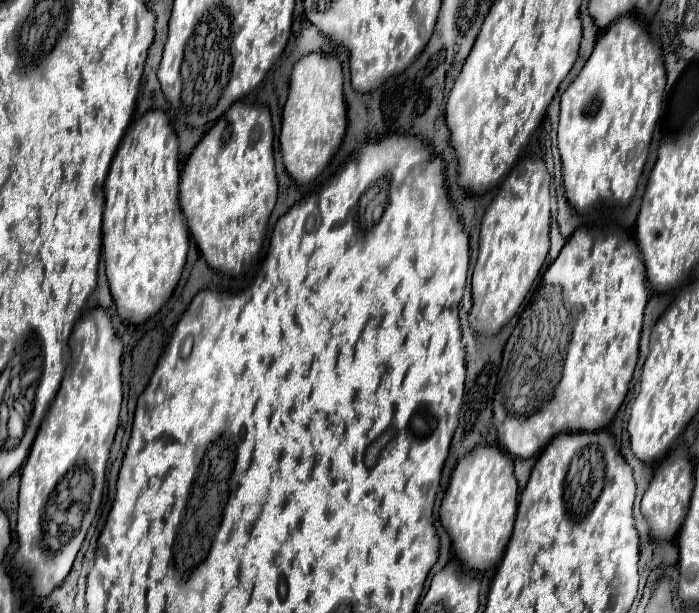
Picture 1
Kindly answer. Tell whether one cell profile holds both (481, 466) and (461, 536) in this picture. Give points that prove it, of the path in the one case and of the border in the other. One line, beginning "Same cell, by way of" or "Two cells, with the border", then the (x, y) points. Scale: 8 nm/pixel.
Same cell, by way of (462, 497), (464, 530)

